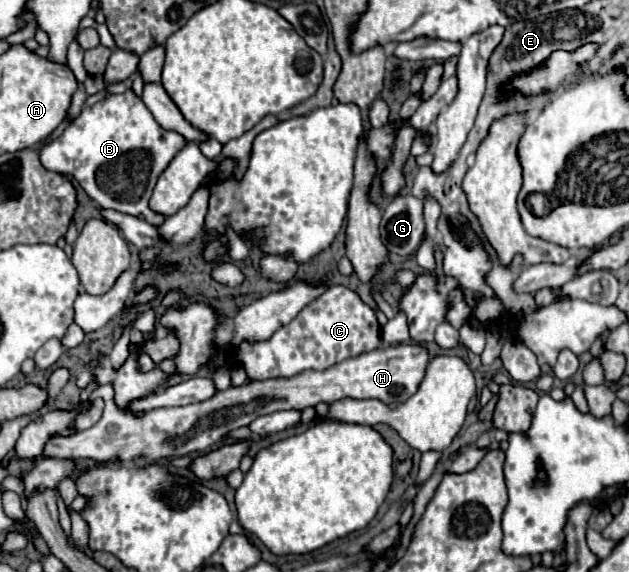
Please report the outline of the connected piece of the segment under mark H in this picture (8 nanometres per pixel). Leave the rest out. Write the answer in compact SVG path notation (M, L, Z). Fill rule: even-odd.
M420 343L392 345L376 349L352 359L346 359L326 371L304 371L292 379L266 379L250 381L240 387L230 387L216 393L212 399L168 409L152 409L142 417L126 413L112 403L112 387L100 387L104 399L104 413L100 421L72 435L72 439L52 439L48 443L48 455L94 459L94 461L158 461L164 457L184 457L190 453L202 453L218 443L222 435L242 425L250 425L256 417L282 409L306 409L316 403L332 403L344 397L352 399L380 399L386 405L400 405L412 397L422 381L422 371L428 365L428 349Z

